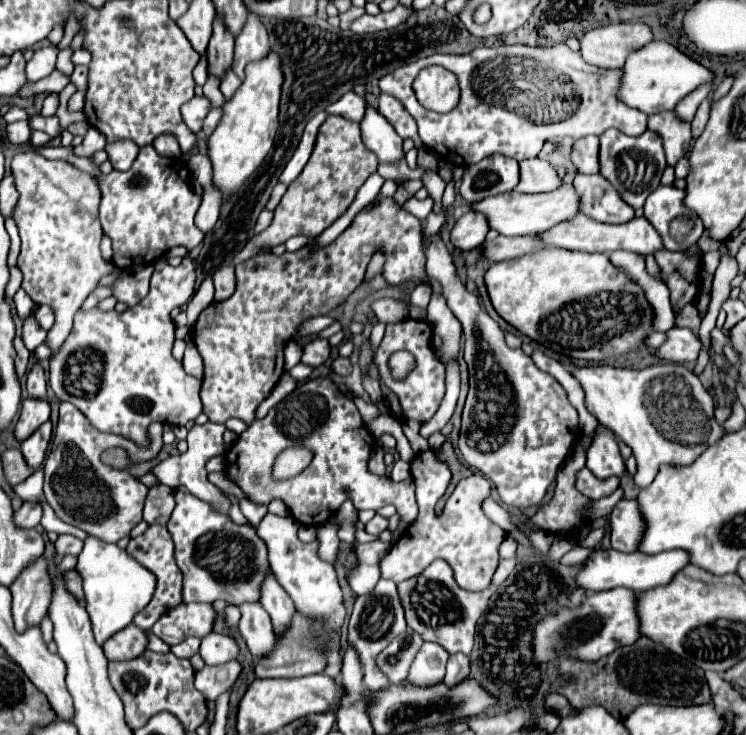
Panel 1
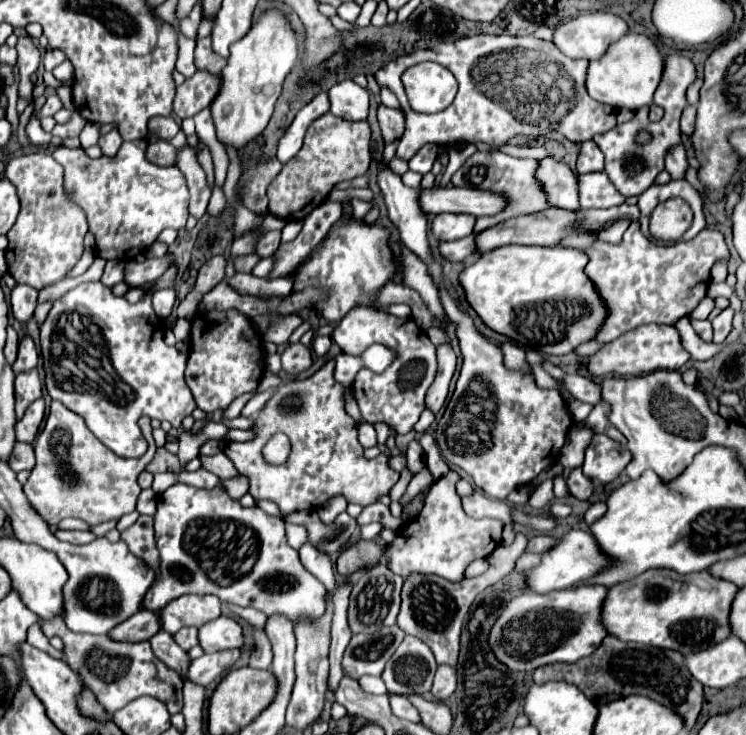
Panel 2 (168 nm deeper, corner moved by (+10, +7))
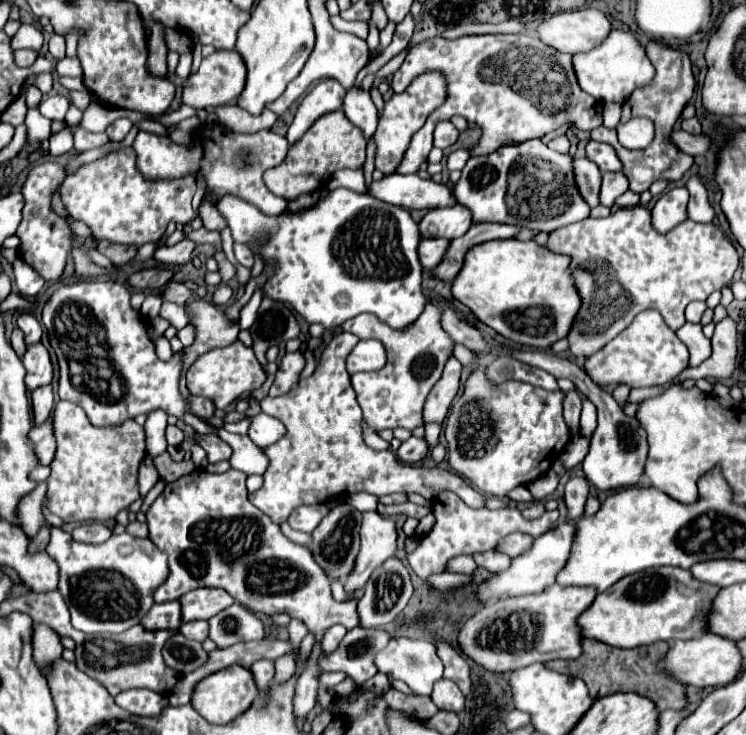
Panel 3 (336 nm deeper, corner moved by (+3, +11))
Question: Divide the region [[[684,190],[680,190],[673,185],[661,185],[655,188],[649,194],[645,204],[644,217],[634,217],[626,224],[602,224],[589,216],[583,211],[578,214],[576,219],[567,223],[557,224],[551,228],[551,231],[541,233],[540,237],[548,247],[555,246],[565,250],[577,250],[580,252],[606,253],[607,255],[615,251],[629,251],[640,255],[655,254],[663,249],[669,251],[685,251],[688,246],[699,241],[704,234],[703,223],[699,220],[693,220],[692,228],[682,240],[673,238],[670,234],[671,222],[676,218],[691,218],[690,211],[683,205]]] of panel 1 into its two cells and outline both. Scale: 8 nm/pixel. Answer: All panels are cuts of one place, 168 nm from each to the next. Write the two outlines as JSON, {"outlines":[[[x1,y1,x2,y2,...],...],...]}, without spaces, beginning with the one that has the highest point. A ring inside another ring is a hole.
{"outlines":[[[661,185,649,194,645,204,644,217,655,227,655,231,661,236,664,249,669,251,685,251,688,246,699,241,704,234,703,223,693,220,692,228,682,240,673,238,670,234,671,222,676,218,691,218,690,211,683,205,684,190,673,185]],[[581,211,576,219,567,223,557,224,557,226,551,228,551,231,541,233,540,237,547,243,548,247,555,246,565,250,606,253,607,255,620,250,635,252,640,255,654,255,664,249,661,236,645,217,634,217,626,224,602,224,589,218]]]}

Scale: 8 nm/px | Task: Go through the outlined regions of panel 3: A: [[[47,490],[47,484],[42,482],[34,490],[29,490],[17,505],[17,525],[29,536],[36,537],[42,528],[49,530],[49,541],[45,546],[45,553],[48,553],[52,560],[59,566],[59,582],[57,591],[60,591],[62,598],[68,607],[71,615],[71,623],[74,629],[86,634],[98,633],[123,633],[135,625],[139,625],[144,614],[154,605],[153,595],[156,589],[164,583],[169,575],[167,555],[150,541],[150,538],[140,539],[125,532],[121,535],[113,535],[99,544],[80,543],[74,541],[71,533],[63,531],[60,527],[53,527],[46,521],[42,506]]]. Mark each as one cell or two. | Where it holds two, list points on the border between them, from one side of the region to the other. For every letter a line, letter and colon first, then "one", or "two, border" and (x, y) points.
A: one

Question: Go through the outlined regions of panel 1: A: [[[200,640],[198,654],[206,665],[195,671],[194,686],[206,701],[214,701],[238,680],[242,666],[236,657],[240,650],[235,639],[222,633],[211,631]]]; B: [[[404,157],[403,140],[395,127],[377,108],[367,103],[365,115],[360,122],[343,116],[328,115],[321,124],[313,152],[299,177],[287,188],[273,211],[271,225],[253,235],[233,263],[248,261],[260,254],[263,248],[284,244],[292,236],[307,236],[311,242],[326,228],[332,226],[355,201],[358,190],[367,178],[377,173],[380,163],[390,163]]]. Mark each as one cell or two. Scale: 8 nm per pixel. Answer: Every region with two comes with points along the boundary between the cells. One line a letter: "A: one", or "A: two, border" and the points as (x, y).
A: two, border (235, 659), (230, 659), (216, 665), (206, 665)
B: two, border (360, 122), (359, 128), (362, 143), (376, 155), (380, 162)

